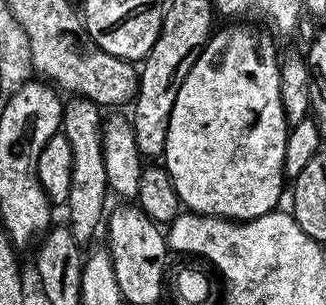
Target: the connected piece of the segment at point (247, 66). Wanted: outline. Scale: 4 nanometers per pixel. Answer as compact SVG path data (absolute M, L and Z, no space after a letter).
M234 21L231 27L215 30L206 42L206 48L196 57L196 65L188 77L184 77L184 85L180 85L180 93L176 93L176 105L172 105L172 121L168 121L168 141L166 142L166 153L164 166L170 174L172 185L175 186L179 195L181 206L187 212L196 215L214 215L217 219L233 219L245 221L266 215L279 206L282 199L282 183L287 182L286 177L286 107L282 104L282 67L278 64L278 51L274 48L275 36L269 30L257 31L249 27L249 22Z

